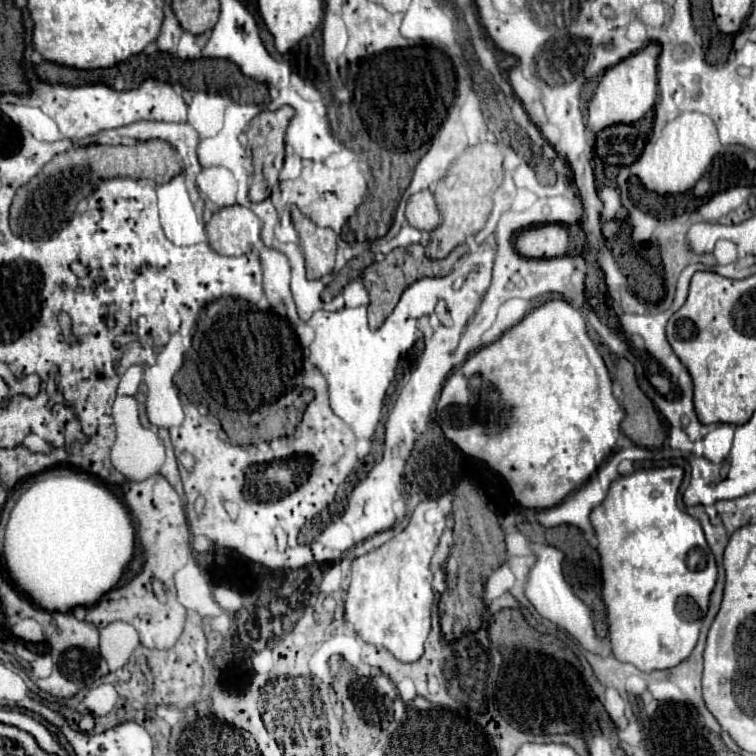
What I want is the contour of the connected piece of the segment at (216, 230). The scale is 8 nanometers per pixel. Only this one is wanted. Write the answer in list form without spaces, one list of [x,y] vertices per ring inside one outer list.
[[[232,205],[216,211],[206,225],[210,247],[218,255],[244,255],[260,241],[260,219],[242,205]]]

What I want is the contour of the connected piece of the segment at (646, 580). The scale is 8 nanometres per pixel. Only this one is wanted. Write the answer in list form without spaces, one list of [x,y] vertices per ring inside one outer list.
[[[676,465],[640,469],[632,475],[618,477],[612,481],[606,499],[590,513],[598,539],[596,551],[602,567],[602,601],[606,605],[610,649],[618,661],[632,663],[642,673],[672,669],[690,657],[710,593],[716,587],[716,559],[706,543],[702,525],[676,505],[682,477],[684,471]]]

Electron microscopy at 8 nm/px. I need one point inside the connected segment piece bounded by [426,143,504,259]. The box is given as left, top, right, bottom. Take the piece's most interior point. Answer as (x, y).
(465, 195)

